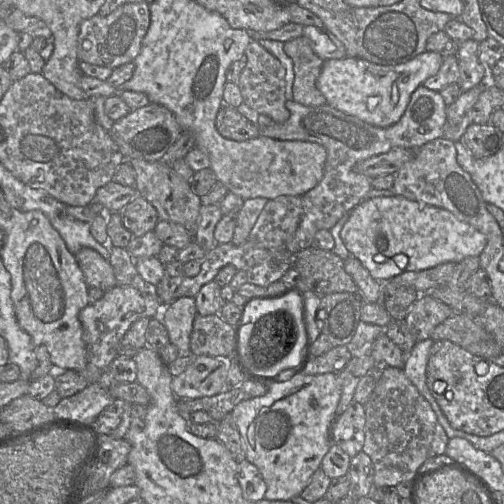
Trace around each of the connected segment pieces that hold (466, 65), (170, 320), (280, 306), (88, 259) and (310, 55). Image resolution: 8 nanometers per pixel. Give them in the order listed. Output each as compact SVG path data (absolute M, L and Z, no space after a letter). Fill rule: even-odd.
M469 39L459 44L457 53L459 65L459 86L467 91L475 86L485 85L488 79L488 70L478 58L479 42Z
M180 297L165 306L160 318L167 329L170 343L176 346L179 356L192 355L190 336L197 310L195 298Z
M291 288L284 296L273 299L256 299L246 302L239 326L239 355L243 362L244 378L271 380L280 372L290 368L303 368L308 359L308 333L304 324L303 294L297 288ZM288 330L293 333L296 344L287 356L280 355L280 347L288 342Z
M84 247L75 254L86 284L106 292L117 285L113 267L97 251Z
M301 36L286 41L284 51L294 67L293 100L304 106L326 104L326 98L316 86L325 61L313 51L309 39Z

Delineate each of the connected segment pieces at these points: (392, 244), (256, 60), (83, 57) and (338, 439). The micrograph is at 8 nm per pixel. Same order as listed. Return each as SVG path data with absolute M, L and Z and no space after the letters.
M398 195L359 203L349 213L341 239L350 256L358 259L380 283L407 271L421 271L446 262L457 264L469 256L479 257L486 246L485 235L448 210Z
M251 40L245 49L246 66L240 74L238 87L240 89L243 103L258 112L269 116L276 123L286 122L290 112L286 108L285 97L285 68L282 63L269 51L267 51L257 40Z
M149 2L123 4L104 17L97 13L80 25L77 57L79 61L111 69L133 62L141 51L142 40L149 25Z
M352 401L343 414L332 423L332 444L353 458L362 451L365 440L364 406Z

